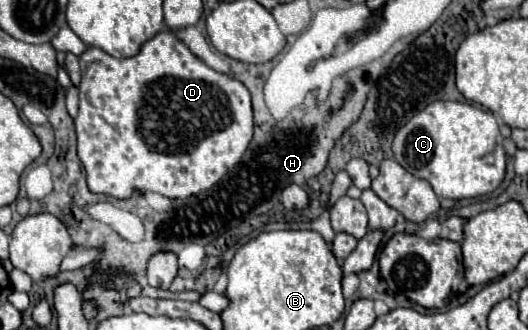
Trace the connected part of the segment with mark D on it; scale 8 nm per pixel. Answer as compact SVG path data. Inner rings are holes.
M159 32L147 42L141 44L139 54L129 56L129 58L115 58L101 48L89 46L85 52L79 54L79 64L81 64L81 84L79 84L79 114L75 118L77 126L77 150L79 158L87 170L87 184L91 192L97 194L107 194L113 198L129 198L137 190L151 190L167 198L187 198L191 194L199 194L213 184L217 184L245 154L253 136L253 110L249 90L245 88L243 82L229 74L215 72L213 68L205 66L199 58L195 58L179 38L175 38L171 32Z

